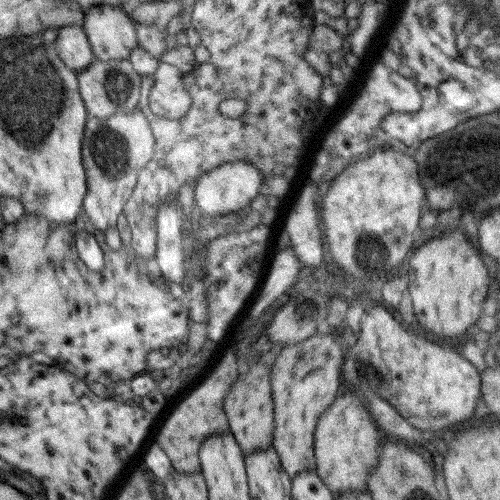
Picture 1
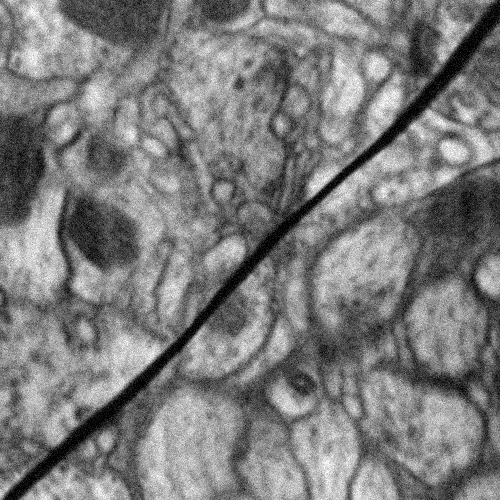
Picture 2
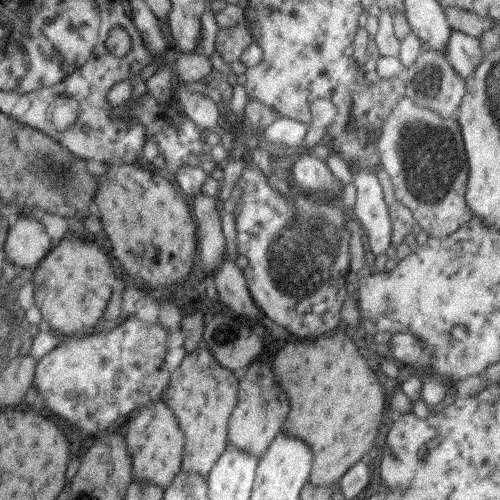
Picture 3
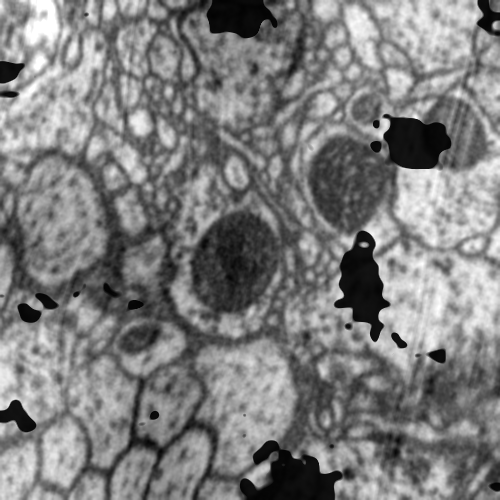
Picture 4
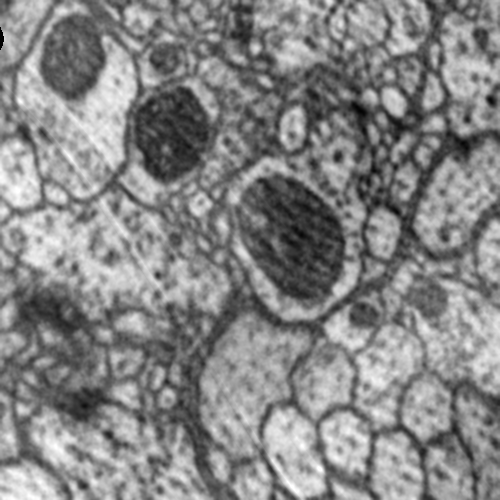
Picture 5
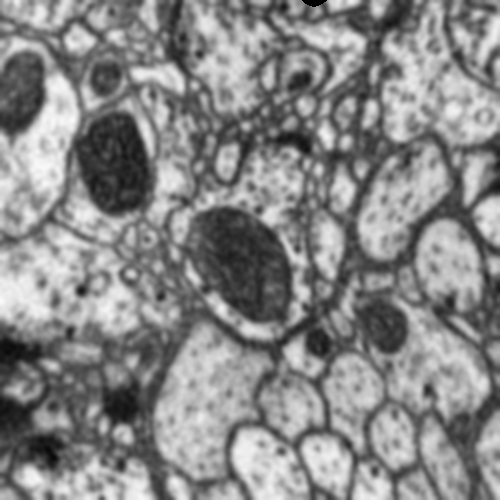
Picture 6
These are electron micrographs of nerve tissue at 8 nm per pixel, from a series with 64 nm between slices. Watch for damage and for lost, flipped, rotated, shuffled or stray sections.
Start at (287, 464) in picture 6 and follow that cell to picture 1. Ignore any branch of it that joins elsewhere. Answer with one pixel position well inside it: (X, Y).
(223, 465)

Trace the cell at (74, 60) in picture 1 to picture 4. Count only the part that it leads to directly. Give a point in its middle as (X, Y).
(396, 82)

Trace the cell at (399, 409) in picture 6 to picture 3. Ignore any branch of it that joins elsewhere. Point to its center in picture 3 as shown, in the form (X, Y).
(154, 445)

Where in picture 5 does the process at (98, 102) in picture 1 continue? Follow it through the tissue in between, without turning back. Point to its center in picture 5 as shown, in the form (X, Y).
(165, 64)

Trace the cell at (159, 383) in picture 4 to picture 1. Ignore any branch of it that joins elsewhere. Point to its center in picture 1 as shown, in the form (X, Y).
(247, 404)

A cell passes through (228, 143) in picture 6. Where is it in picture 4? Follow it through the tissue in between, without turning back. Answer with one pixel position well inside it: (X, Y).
(238, 176)

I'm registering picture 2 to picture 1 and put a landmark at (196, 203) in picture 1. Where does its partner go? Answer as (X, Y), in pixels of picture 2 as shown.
(202, 273)

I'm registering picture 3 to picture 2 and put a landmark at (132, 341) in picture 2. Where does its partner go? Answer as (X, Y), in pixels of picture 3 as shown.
(412, 275)

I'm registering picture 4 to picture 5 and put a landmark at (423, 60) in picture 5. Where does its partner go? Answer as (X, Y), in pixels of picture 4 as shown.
(115, 78)

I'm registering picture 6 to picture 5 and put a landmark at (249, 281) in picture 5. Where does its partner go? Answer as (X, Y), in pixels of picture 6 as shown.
(205, 299)

